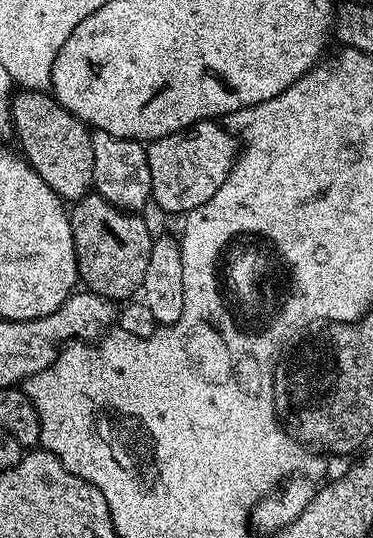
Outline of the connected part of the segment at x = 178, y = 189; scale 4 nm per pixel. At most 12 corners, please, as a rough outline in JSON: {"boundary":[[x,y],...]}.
{"boundary":[[199,120],[151,141],[151,203],[187,214],[236,165],[238,141]]}

